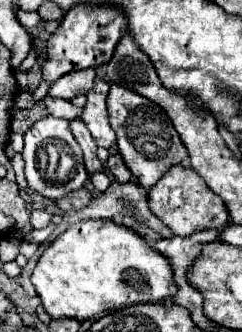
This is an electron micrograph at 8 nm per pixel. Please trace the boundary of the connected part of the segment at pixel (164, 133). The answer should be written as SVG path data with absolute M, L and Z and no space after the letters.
M112 85L108 95L108 113L110 113L110 125L116 131L116 145L118 153L122 155L122 161L130 169L130 173L136 177L136 183L144 187L146 191L174 165L180 165L188 151L184 143L180 141L180 135L176 133L172 121L168 115L150 99L130 91L122 89L118 85Z

